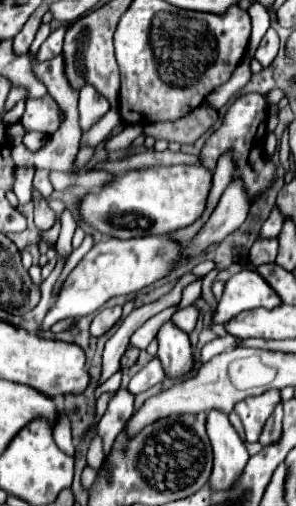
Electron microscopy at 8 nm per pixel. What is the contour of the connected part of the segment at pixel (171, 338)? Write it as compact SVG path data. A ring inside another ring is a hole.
M167 321L157 333L157 341L159 341L157 357L163 365L165 377L169 379L189 377L193 371L193 349L187 333L183 333L179 327Z

